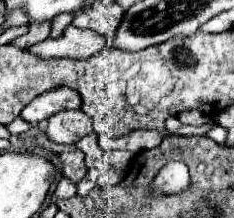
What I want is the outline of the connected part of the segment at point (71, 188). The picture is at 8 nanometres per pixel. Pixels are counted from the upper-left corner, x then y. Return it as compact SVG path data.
M62 177L60 183L58 183L58 187L56 187L56 191L54 191L54 195L56 195L58 199L70 199L70 197L76 195L76 185L74 185L70 179Z

